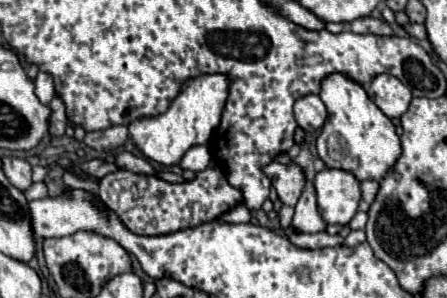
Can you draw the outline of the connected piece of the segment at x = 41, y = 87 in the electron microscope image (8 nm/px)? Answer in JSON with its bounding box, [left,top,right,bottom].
[34,72,54,106]

